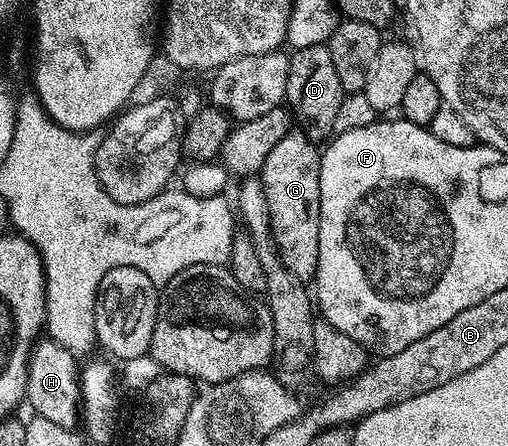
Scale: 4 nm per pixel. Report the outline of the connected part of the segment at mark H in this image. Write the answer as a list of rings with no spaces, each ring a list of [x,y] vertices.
[[[48,337],[38,338],[29,355],[25,399],[33,406],[32,414],[39,419],[52,421],[54,425],[76,428],[81,414],[81,385],[79,362],[64,343],[56,343]]]

